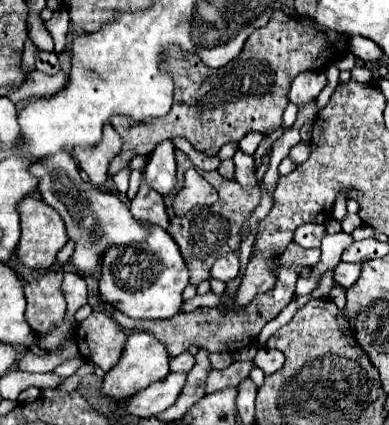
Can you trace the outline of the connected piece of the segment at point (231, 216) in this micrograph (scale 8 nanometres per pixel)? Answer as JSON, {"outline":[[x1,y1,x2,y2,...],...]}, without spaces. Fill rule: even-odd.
{"outline":[[204,171,202,177,214,189,218,189,220,199,214,205,210,205,210,207,196,207,188,215,176,217,174,211,172,211,172,199,174,199,174,195,166,195,164,197,164,203,166,203,166,209,168,209,166,213,168,213,168,219,170,219,168,233,174,237,174,241,180,247,180,253,182,253,182,257,186,261,188,271,190,271,190,283,192,285,198,285,198,283,210,279,210,267,212,267,212,263,218,257,224,257,230,251,238,249,242,225,252,215,252,211,260,205,260,199,262,199,258,185,244,189,240,183,224,179,218,171,212,171,212,173]]}

